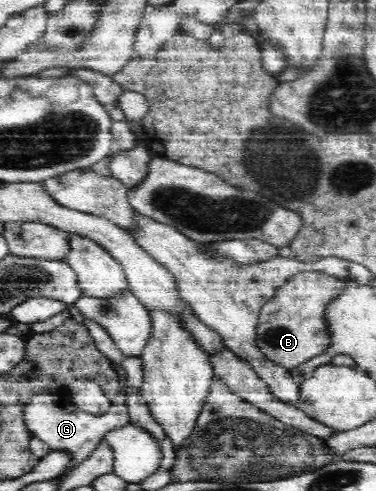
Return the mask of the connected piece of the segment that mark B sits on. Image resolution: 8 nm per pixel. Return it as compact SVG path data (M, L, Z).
M303 271L277 288L273 299L262 308L257 325L257 346L263 355L290 370L321 353L331 345L326 321L327 305L345 289L345 282L323 271Z

